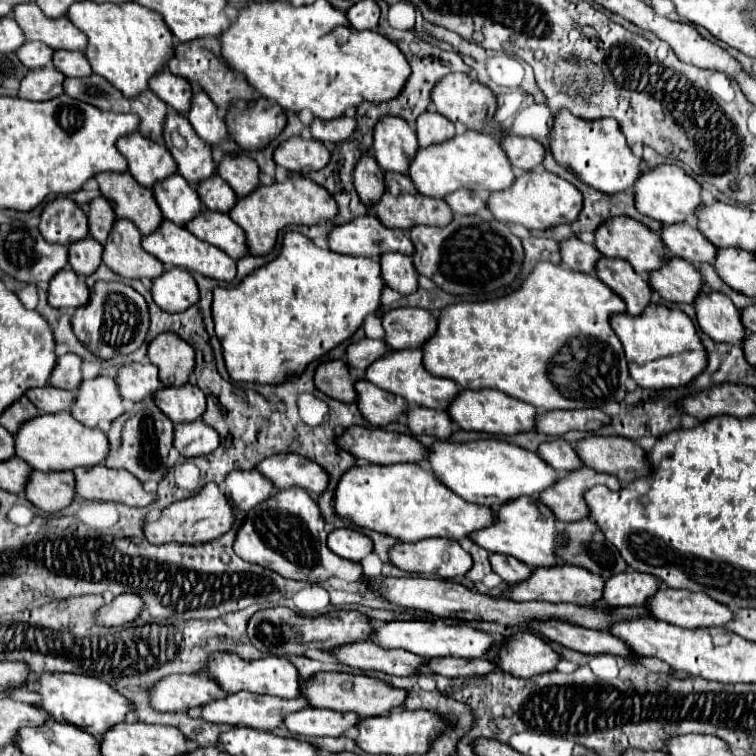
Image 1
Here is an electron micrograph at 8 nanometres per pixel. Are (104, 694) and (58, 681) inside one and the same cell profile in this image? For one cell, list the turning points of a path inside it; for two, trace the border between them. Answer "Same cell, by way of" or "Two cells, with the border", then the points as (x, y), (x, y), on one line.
Same cell, by way of (79, 688)

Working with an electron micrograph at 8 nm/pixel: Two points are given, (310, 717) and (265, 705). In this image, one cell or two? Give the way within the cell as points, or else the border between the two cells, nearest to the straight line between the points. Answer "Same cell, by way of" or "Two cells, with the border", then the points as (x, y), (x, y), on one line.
Two cells, with the border (283, 725), (283, 718), (286, 718), (287, 714), (290, 714), (291, 712), (298, 712), (299, 710), (304, 710), (306, 707), (309, 706)

